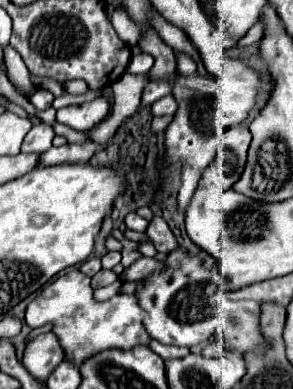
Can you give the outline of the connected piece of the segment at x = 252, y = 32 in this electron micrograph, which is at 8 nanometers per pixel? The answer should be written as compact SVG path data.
M260 17L258 21L255 23L255 25L249 29L246 35L239 40L237 47L246 47L255 42L258 42L263 36L263 31L264 24Z

